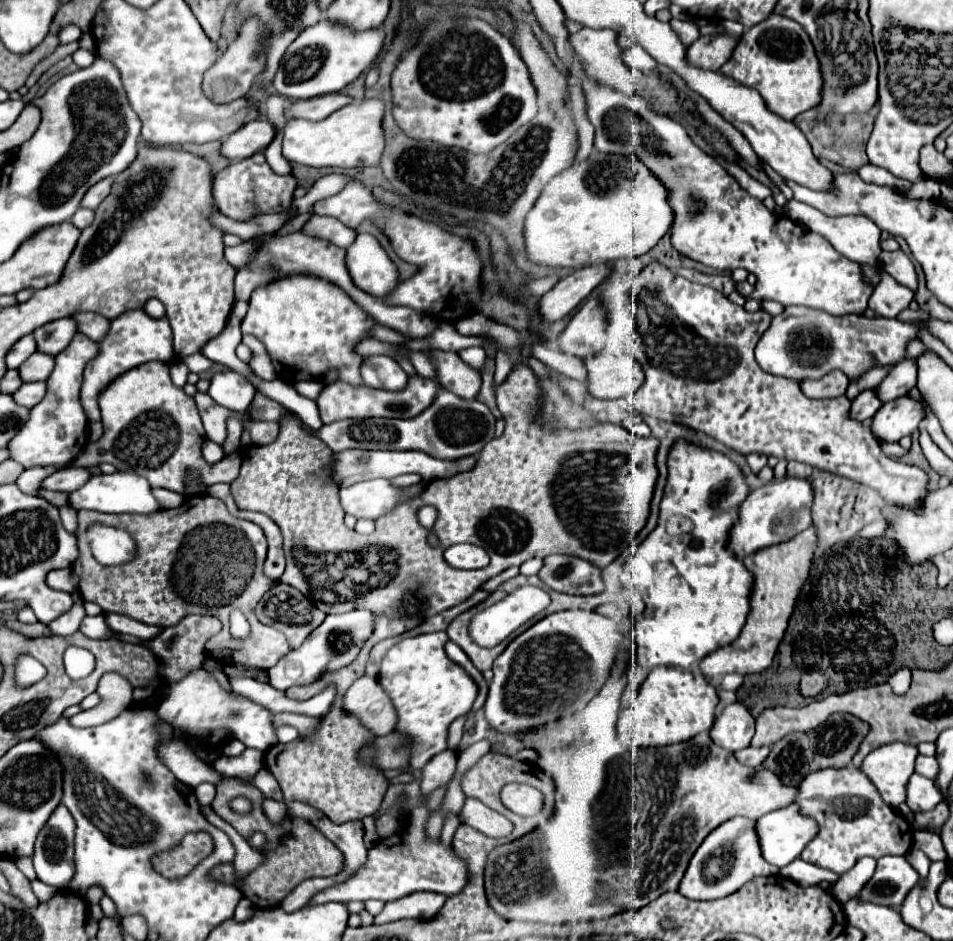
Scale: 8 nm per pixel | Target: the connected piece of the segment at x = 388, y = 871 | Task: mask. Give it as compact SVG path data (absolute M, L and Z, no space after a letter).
M420 803L408 819L408 829L400 835L392 835L380 839L376 847L368 851L366 867L352 877L350 881L330 887L312 897L310 903L328 903L328 901L366 901L366 899L380 899L380 901L394 901L414 891L434 891L446 897L456 895L466 885L466 863L454 855L452 849L444 847L440 841L424 839L424 823L428 817L428 807Z

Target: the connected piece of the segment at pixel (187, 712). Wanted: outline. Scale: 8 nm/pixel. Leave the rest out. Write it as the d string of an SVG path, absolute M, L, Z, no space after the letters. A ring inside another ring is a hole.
M204 669L190 673L178 683L168 683L156 711L161 719L170 721L172 727L184 727L190 731L190 737L206 749L224 741L226 731L230 731L234 739L246 743L246 747L260 751L268 751L278 743L272 729L272 713L246 697L224 691Z

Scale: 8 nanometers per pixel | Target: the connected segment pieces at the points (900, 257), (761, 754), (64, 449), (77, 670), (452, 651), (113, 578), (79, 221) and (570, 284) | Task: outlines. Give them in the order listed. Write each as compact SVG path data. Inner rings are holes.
M898 249L898 251L892 251L890 253L890 261L880 261L880 265L884 267L886 273L890 273L898 283L910 287L912 291L916 291L916 285L918 281L914 279L916 273L914 273L914 265L910 263L910 259Z
M746 747L746 749L740 749L734 753L736 761L742 763L742 765L748 765L748 767L758 767L766 755L770 753L768 747L760 747L760 749L754 749L754 747Z
M84 333L74 335L70 347L56 357L56 367L46 381L44 399L30 409L30 419L22 425L22 431L6 445L10 459L18 459L24 469L30 467L46 467L46 465L68 465L88 443L86 429L88 419L84 415L84 407L80 403L80 387L82 387L82 371L84 365L98 353L98 343L86 337Z
M70 646L63 658L65 671L72 679L88 676L95 667L94 655L85 649L76 648L76 646Z
M448 641L446 643L446 655L454 661L454 663L458 663L472 679L474 679L474 683L478 685L478 697L476 697L476 701L474 701L474 711L478 711L482 705L484 705L484 701L486 701L486 693L488 693L488 683L484 681L484 677L482 677L482 673L472 665L472 661L468 659L468 655L456 645L456 643L452 643L452 641Z
M190 495L186 497L182 507L158 509L154 511L154 515L102 515L98 511L78 511L76 537L78 537L79 555L72 569L80 579L78 591L84 601L100 605L104 613L128 615L148 625L160 625L162 629L178 625L186 615L192 613L214 615L222 621L224 628L222 626L218 635L208 639L206 651L210 653L210 657L214 657L224 665L246 663L270 669L286 653L286 651L270 651L272 641L278 641L278 631L274 627L262 625L254 615L254 607L272 585L272 581L262 575L266 549L254 551L254 555L238 557L238 545L266 547L266 539L258 525L232 517L224 501L210 495ZM94 523L126 531L136 543L136 557L124 565L114 565L114 567L98 563L86 539L86 531ZM234 609L240 609L246 615L252 627L252 633L248 633L248 637L230 635L230 613Z
M80 207L80 209L74 213L74 217L72 217L72 223L74 223L78 229L86 229L92 221L94 221L94 211L84 209L84 207Z
M592 265L562 277L548 293L540 297L538 313L542 321L554 323L572 313L592 293L592 289L606 279L608 271L610 269L606 265Z

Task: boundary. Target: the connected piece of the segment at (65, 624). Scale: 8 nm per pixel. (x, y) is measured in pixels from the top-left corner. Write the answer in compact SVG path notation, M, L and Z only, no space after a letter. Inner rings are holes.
M74 604L68 612L52 621L48 627L54 635L72 635L79 629L85 615L83 604Z

